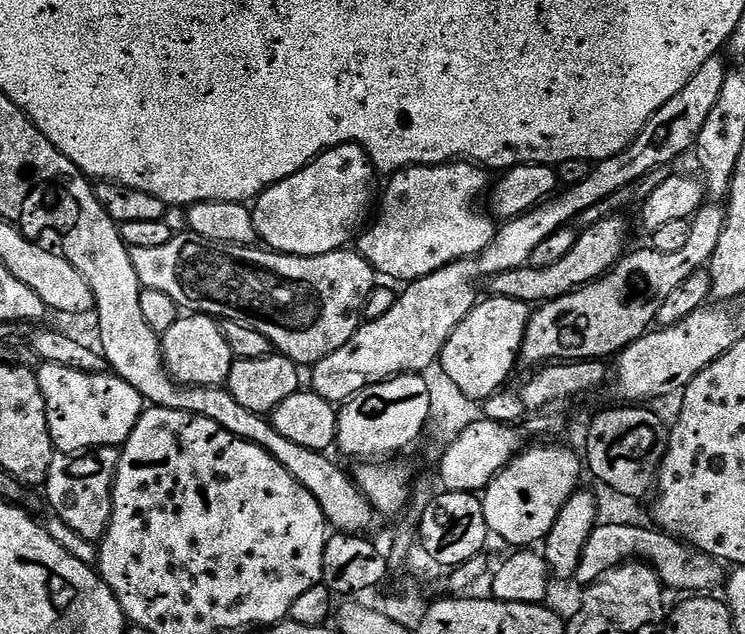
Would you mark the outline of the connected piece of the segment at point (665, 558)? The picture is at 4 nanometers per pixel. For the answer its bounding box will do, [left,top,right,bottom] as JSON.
[575,523,726,594]

